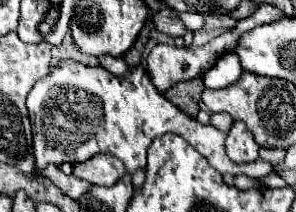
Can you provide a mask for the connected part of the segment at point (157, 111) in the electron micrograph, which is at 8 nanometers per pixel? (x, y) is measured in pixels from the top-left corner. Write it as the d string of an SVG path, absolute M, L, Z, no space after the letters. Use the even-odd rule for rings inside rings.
M75 60L59 62L53 72L37 80L27 96L27 108L33 122L35 160L39 168L47 164L85 162L99 152L117 156L127 172L145 170L147 148L155 136L167 132L183 136L193 148L197 148L209 164L221 174L247 174L251 178L263 178L273 172L273 166L261 158L251 164L235 164L225 154L225 132L215 126L199 124L187 116L175 104L171 104L153 86L145 66L133 68L127 76L115 76L101 66L85 66Z

